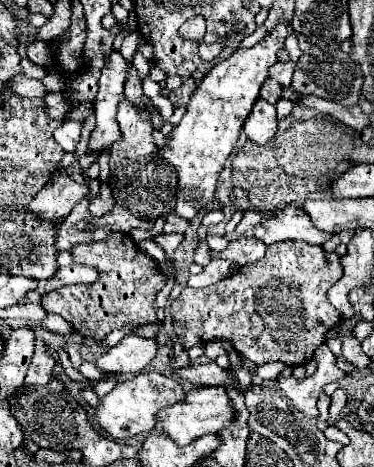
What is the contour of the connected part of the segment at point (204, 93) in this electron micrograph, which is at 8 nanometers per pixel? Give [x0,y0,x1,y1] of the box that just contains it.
[159,24,291,220]

